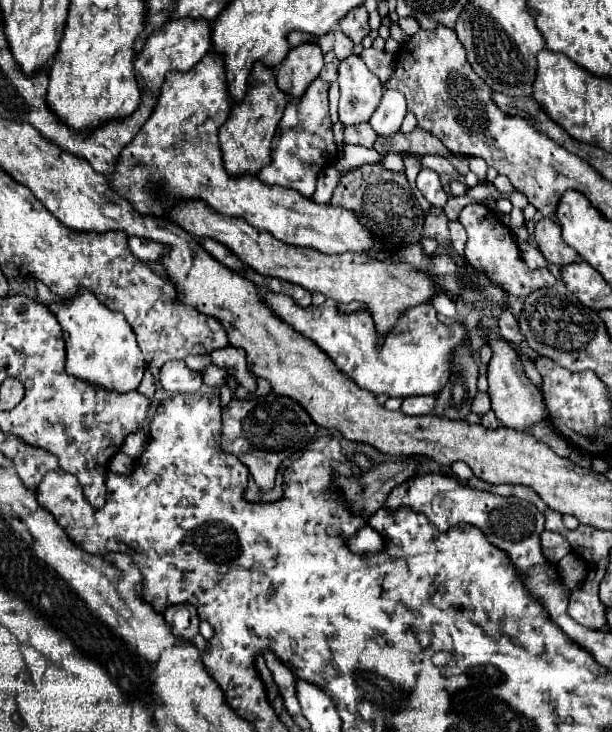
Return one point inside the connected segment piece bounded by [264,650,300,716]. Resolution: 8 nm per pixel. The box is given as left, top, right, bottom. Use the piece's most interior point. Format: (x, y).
(286, 681)

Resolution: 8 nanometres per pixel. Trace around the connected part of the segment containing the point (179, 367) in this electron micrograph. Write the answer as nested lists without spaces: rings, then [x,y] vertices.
[[[172,360],[162,366],[160,384],[168,392],[198,392],[202,386],[202,374],[186,368],[182,360]]]

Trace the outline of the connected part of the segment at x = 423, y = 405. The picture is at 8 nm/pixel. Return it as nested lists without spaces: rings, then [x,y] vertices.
[[[420,396],[420,398],[406,398],[402,402],[402,412],[404,414],[430,414],[434,408],[436,396]]]

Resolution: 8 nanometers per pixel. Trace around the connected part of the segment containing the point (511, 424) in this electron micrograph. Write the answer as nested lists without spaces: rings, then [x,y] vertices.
[[[486,334],[488,344],[492,346],[492,360],[488,364],[488,394],[492,400],[492,412],[496,414],[498,422],[512,430],[528,430],[530,426],[548,418],[548,408],[544,404],[540,388],[524,374],[522,364],[518,360],[516,350],[496,334]]]

